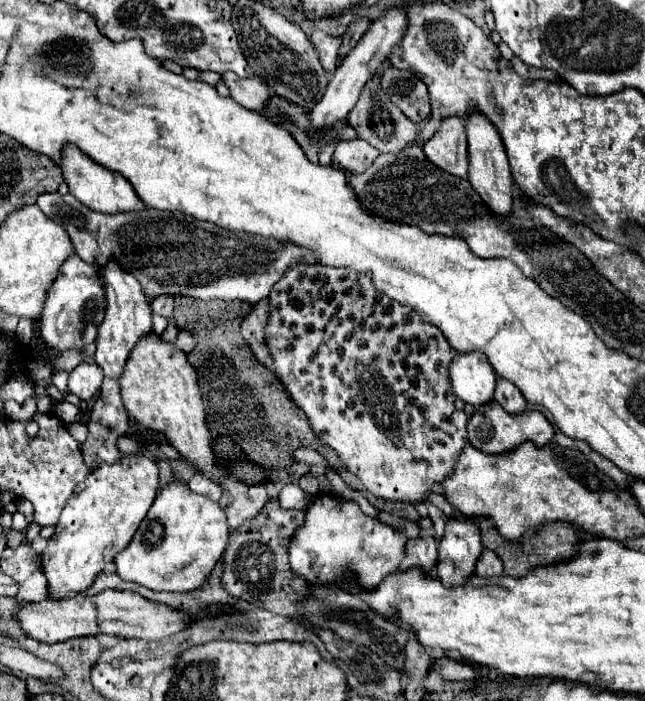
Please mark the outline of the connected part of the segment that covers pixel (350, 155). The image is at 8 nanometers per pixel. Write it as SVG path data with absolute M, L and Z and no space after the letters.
M355 138L349 142L337 144L331 162L339 164L341 168L345 168L353 174L359 174L359 172L365 172L377 156L379 156L377 148L371 148L367 142Z

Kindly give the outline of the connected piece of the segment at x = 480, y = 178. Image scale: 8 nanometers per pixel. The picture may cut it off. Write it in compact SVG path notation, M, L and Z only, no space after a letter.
M471 110L465 114L465 132L467 132L467 144L469 144L469 182L479 192L483 202L495 212L495 214L509 214L511 212L511 190L513 190L513 178L509 172L509 162L505 154L505 146L501 142L499 132L495 126L483 116L479 110Z

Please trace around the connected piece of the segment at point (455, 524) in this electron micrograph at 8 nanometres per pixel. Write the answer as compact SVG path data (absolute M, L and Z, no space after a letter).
M449 518L439 540L437 578L447 586L463 584L473 574L481 550L477 522L473 518Z

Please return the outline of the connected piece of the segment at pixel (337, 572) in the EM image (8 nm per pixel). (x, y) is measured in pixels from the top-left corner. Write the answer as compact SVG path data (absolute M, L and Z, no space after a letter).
M317 494L305 510L305 522L295 530L289 542L291 568L307 582L335 582L345 572L353 572L363 588L375 588L387 574L395 572L405 548L407 536L365 516L355 502L333 494Z

